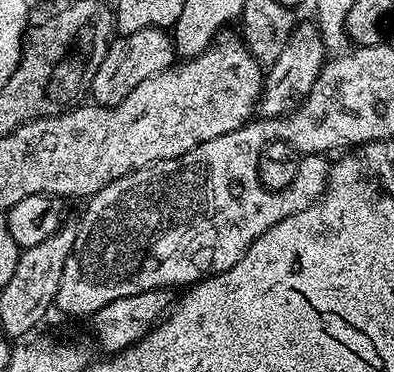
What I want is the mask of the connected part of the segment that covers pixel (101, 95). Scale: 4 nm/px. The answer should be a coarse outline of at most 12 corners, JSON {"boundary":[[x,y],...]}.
{"boundary":[[163,29],[114,36],[92,100],[118,105],[175,61]]}

